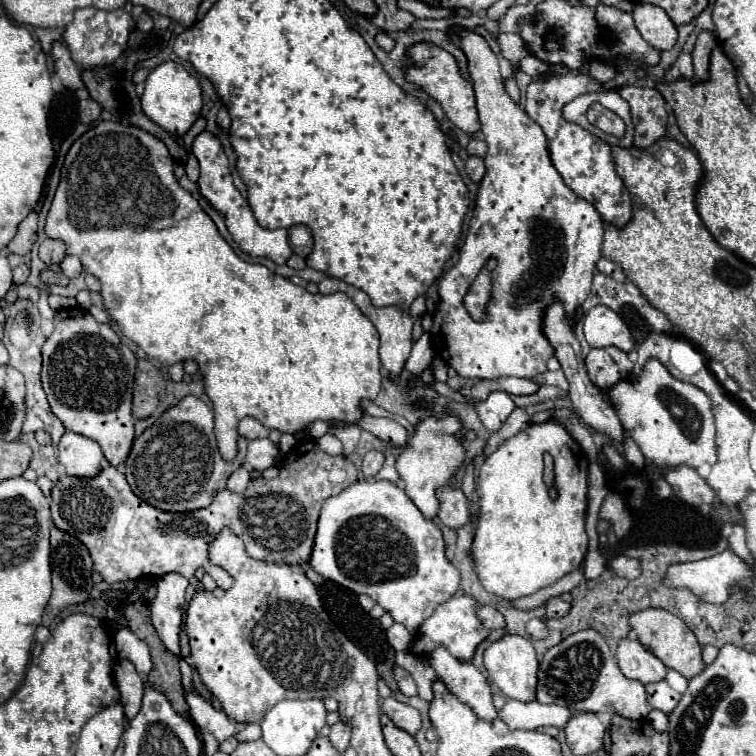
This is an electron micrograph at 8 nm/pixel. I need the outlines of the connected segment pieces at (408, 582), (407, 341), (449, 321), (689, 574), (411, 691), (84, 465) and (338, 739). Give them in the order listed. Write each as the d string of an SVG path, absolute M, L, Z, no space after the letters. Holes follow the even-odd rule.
M355 481L351 487L323 503L309 565L325 579L355 593L369 595L377 605L391 613L397 623L405 625L411 635L417 635L419 625L435 611L435 607L451 599L459 587L459 571L445 557L439 527L421 515L401 487L389 481Z
M325 277L321 283L319 283L319 293L337 293L337 291L343 291L361 311L363 315L367 315L373 325L377 327L379 331L379 339L381 339L381 347L379 347L379 355L381 355L381 363L383 367L391 373L391 377L397 381L397 375L401 373L409 353L411 353L411 347L413 347L413 337L411 337L411 331L413 331L413 319L409 313L403 313L403 309L399 307L373 307L371 299L367 297L367 293L359 291L357 287L351 287L349 283L341 281L341 279L335 279L335 277Z
M451 27L447 31L449 41L459 47L467 57L469 77L475 89L475 101L481 121L481 131L485 135L485 143L489 147L485 155L486 173L479 183L477 201L473 219L469 221L469 229L465 241L459 249L459 261L453 269L443 273L439 279L439 335L433 335L437 355L443 357L461 377L465 379L499 379L499 377L533 377L545 371L545 363L553 357L553 347L545 339L541 331L541 317L545 307L553 299L561 299L567 315L573 317L575 309L583 305L591 291L591 279L595 263L601 257L603 243L603 221L595 207L585 199L577 197L555 171L543 129L529 119L523 109L511 101L503 87L503 77L499 73L499 65L495 61L495 53L487 45L487 41L473 29L467 27ZM489 257L495 257L499 265L493 271L493 299L487 305L487 317L481 323L475 323L463 307L463 295L469 285L485 265Z
M725 551L725 553L719 553L715 557L693 561L693 563L671 565L667 569L667 577L665 577L665 585L669 585L669 587L687 587L697 597L701 597L703 601L709 601L709 603L725 603L727 589L735 583L749 587L753 583L753 573L733 551Z
M395 669L395 681L397 681L397 685L399 685L399 691L401 691L405 697L417 695L417 691L415 691L415 681L413 681L413 677L411 677L405 669Z
M65 431L59 441L59 463L65 467L69 475L75 477L93 477L101 469L103 451L101 447L79 433Z
M339 721L339 723L335 723L335 725L331 727L329 741L333 743L333 747L335 747L337 751L343 753L343 751L349 747L349 737L351 737L351 727L349 727L347 723Z

